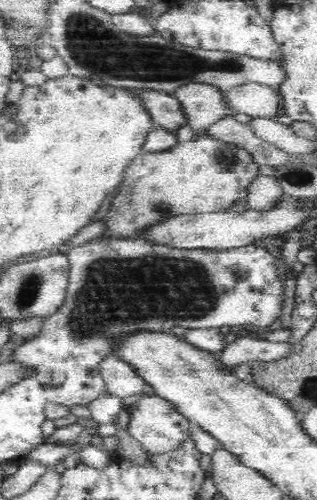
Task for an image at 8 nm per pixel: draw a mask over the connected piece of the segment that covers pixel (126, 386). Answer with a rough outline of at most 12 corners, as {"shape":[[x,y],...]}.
{"shape":[[99,360],[104,395],[127,398],[147,386],[127,363]]}

